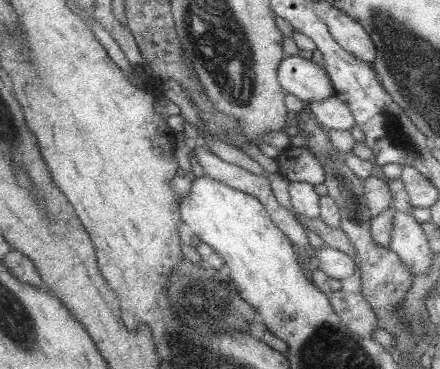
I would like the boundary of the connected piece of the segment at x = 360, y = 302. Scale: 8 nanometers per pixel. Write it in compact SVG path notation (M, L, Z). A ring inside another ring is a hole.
M339 289L328 294L332 310L347 329L361 337L369 338L371 331L378 326L378 323L370 305L360 292L345 293Z

